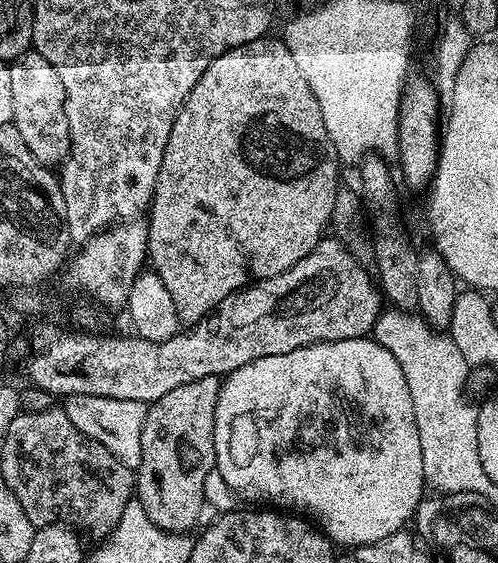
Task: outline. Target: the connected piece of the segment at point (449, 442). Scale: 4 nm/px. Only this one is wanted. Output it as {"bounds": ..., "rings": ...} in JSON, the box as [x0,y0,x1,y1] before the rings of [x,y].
{"bounds":[372,311,480,478],"rings":[[[383,311],[378,314],[378,322],[374,324],[372,337],[398,364],[398,372],[406,381],[410,396],[410,414],[414,417],[414,432],[420,445],[423,478],[430,473],[460,471],[460,463],[480,463],[478,409],[466,402],[465,385],[468,385],[468,378],[472,373],[471,366],[467,365],[464,355],[460,355],[456,343],[445,332],[435,331],[421,316],[415,315],[413,312],[390,312],[392,313]]]}

